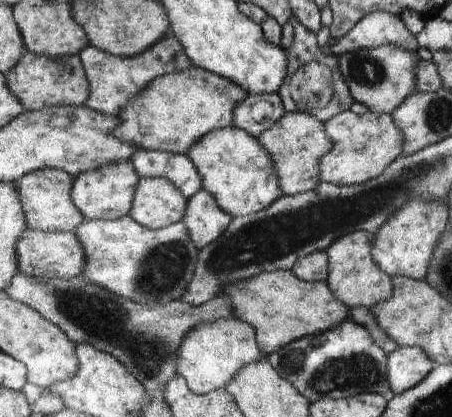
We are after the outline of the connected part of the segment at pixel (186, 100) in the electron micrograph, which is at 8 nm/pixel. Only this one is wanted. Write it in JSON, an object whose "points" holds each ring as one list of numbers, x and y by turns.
{"points":[[192,64,191,68,183,72,155,78,146,90,131,98,119,112,121,122,111,134,135,149,187,155,191,146,208,133,233,126,235,106,248,95,248,92,230,78]]}

